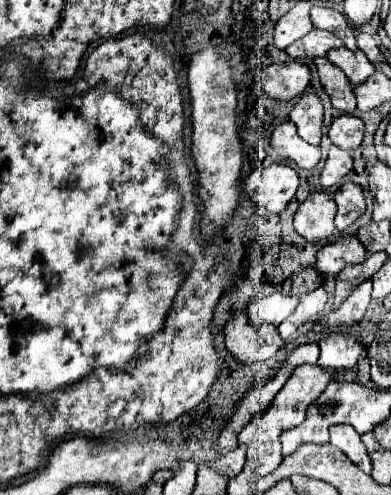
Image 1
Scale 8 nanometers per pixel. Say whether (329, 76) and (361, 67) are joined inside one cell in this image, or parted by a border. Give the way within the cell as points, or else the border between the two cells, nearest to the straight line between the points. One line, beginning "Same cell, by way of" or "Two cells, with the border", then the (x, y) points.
Two cells, with the border (327, 56), (333, 63), (333, 66), (339, 67), (345, 73), (345, 78), (348, 78), (353, 86)

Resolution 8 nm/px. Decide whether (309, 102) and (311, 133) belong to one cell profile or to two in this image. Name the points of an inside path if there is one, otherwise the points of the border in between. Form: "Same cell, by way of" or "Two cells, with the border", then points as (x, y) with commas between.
Same cell, by way of (316, 110), (313, 130)

